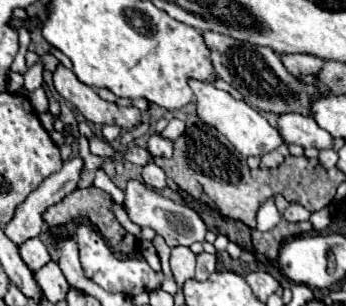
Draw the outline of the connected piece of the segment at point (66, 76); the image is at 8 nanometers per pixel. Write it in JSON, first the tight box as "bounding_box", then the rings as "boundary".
{"bounding_box":[53,65,119,125],"boundary":[[[59,65],[53,73],[53,83],[59,95],[75,105],[87,121],[97,125],[115,125],[115,115],[119,107],[115,103],[103,101],[89,85],[81,83],[71,69]]]}

